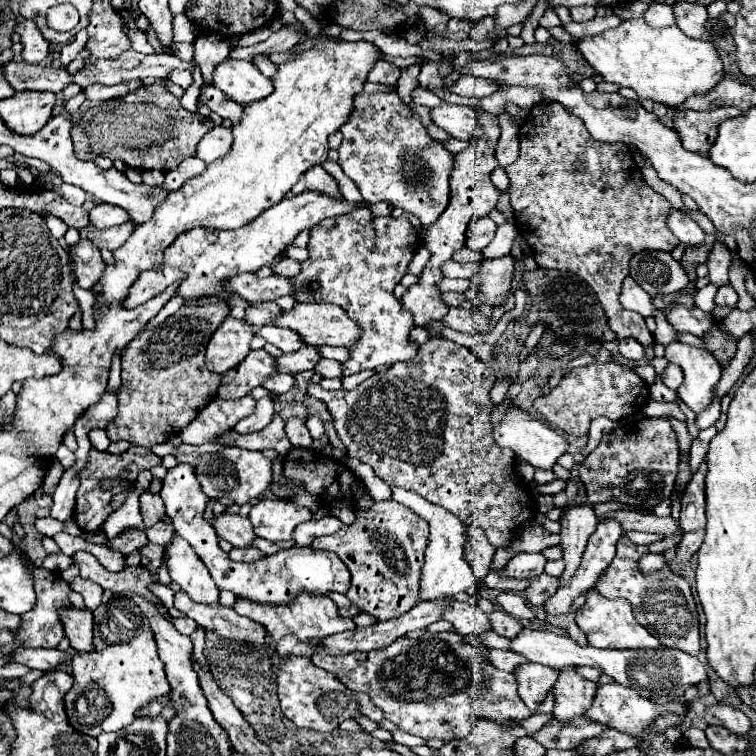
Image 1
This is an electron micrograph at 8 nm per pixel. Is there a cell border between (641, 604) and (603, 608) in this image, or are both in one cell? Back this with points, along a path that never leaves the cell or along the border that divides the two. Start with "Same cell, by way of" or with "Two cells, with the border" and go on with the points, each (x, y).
Two cells, with the border (594, 588), (597, 589), (600, 595), (608, 599), (622, 598), (629, 601), (636, 621), (642, 627), (645, 627), (648, 633), (656, 637), (661, 644)

